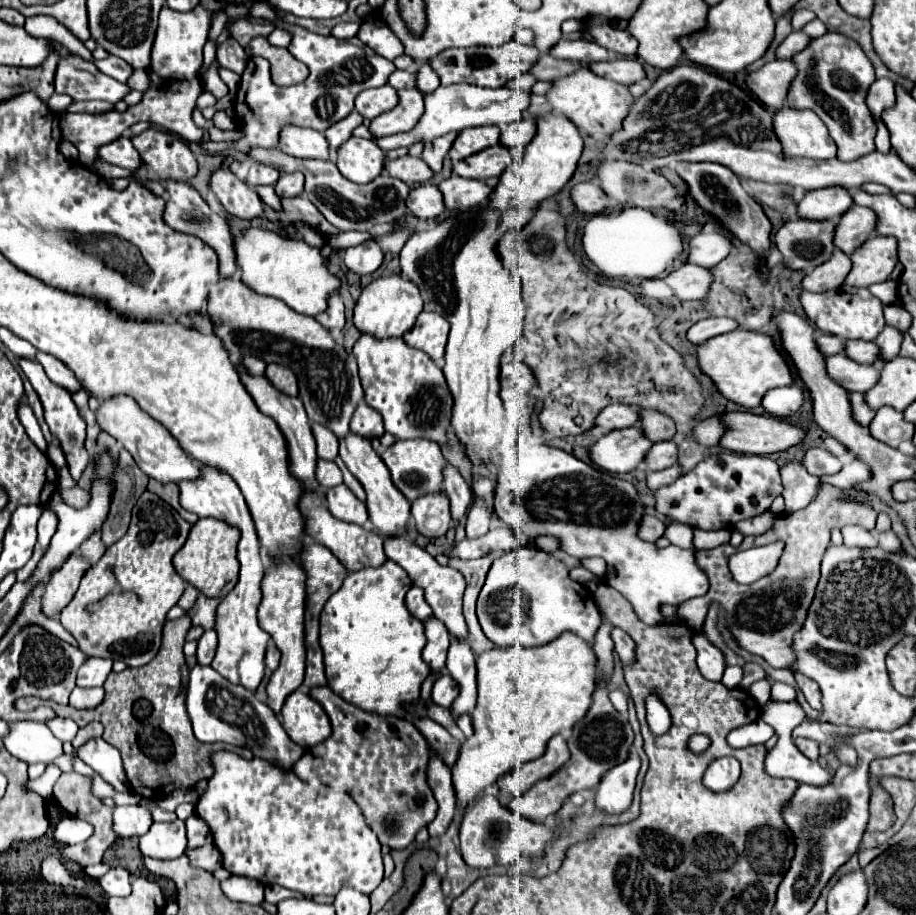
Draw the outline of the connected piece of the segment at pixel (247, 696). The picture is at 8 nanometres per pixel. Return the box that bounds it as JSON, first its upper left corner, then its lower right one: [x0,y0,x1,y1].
[187,663,303,771]

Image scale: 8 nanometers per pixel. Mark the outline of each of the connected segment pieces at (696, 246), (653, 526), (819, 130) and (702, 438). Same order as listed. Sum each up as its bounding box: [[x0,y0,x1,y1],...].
[[687,233,731,269],[639,515,665,541],[773,109,837,159],[695,415,725,447]]

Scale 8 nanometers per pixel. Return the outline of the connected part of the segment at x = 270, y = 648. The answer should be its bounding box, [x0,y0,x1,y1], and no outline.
[265,639,281,671]

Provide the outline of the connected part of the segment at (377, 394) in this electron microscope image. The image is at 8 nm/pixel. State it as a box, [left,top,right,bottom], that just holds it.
[353,333,451,443]

